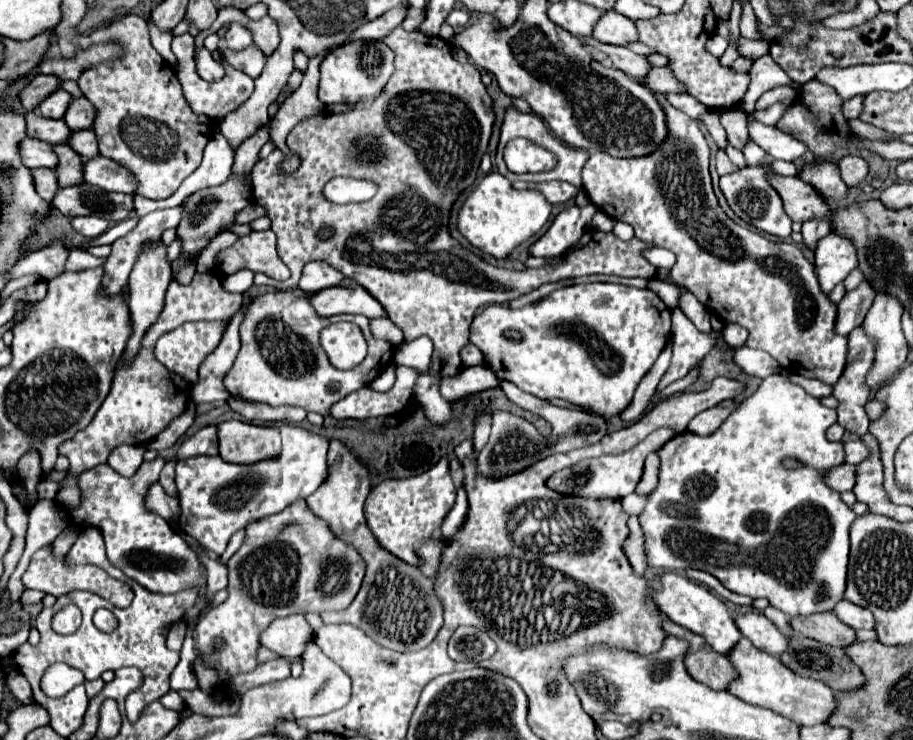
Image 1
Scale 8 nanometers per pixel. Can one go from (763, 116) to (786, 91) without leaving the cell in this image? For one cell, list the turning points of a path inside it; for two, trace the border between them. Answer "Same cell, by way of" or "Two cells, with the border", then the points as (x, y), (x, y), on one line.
Two cells, with the border (754, 111), (766, 110), (766, 108), (770, 108), (770, 106), (773, 106), (778, 102), (781, 102), (781, 104), (786, 104), (790, 107)

